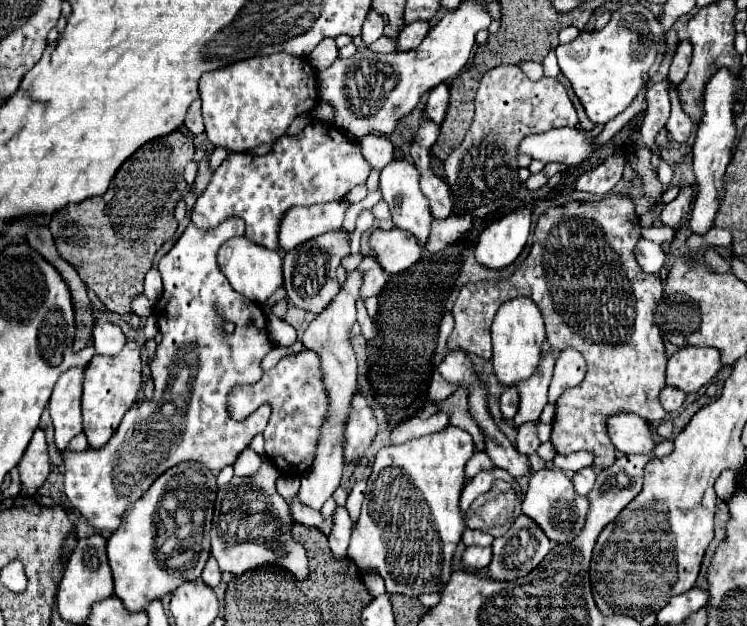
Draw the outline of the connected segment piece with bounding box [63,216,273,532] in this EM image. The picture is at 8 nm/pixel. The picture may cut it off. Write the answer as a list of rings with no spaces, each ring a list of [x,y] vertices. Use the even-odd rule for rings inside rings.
[[[231,216],[229,220],[223,220],[221,224],[217,224],[217,228],[197,228],[193,222],[185,228],[185,232],[179,236],[179,240],[177,240],[175,246],[169,250],[169,254],[165,254],[165,256],[161,258],[161,262],[159,262],[159,272],[161,272],[161,276],[163,276],[163,286],[165,286],[165,290],[163,290],[163,296],[155,302],[153,314],[157,316],[159,330],[161,330],[161,334],[163,334],[163,342],[157,346],[155,356],[153,356],[153,360],[151,360],[151,364],[149,364],[149,366],[151,366],[151,374],[153,374],[153,382],[155,382],[153,398],[151,398],[151,400],[141,398],[141,400],[137,400],[137,402],[129,408],[129,412],[123,416],[123,420],[121,420],[117,432],[109,438],[109,444],[105,444],[105,448],[85,448],[85,452],[63,450],[63,462],[65,462],[65,494],[67,494],[67,498],[73,502],[73,506],[87,518],[87,522],[89,522],[91,526],[95,526],[97,530],[111,530],[111,532],[115,532],[115,530],[119,528],[119,524],[121,524],[121,516],[123,516],[125,508],[127,508],[129,504],[133,504],[137,498],[141,498],[141,496],[149,490],[149,486],[157,480],[157,476],[161,476],[163,472],[167,472],[169,468],[173,468],[173,466],[179,464],[179,462],[195,460],[195,462],[205,464],[211,472],[221,472],[225,466],[231,466],[231,464],[237,460],[237,456],[251,444],[251,440],[253,440],[257,434],[261,434],[261,432],[265,430],[265,426],[267,426],[267,422],[269,422],[269,416],[271,416],[269,404],[263,404],[259,410],[255,410],[255,412],[253,412],[247,420],[243,420],[243,422],[235,422],[235,420],[227,414],[227,408],[225,408],[225,406],[227,406],[229,390],[231,390],[233,386],[237,386],[237,384],[255,384],[255,382],[259,382],[259,378],[263,376],[261,360],[263,360],[265,354],[273,348],[273,344],[271,344],[271,340],[269,340],[269,336],[267,336],[267,330],[265,330],[265,312],[263,312],[263,306],[261,306],[261,304],[253,304],[251,300],[245,300],[245,296],[241,296],[239,292],[233,292],[231,284],[227,282],[227,278],[223,276],[223,272],[221,272],[219,266],[217,266],[217,248],[219,248],[223,242],[227,242],[229,238],[233,238],[233,236],[243,236],[243,234],[245,234],[245,224],[243,224],[243,220],[241,220],[241,218],[233,218],[233,216]],[[223,318],[229,320],[229,322],[233,322],[233,324],[237,326],[233,334],[219,334],[219,332],[217,332],[217,326],[221,324]]]

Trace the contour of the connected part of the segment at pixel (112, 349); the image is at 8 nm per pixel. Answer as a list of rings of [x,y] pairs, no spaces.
[[[95,318],[93,322],[93,344],[97,354],[119,354],[127,338],[117,324],[107,322],[105,318]]]

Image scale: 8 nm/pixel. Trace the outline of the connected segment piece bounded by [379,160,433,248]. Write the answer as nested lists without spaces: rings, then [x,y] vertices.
[[[407,160],[389,162],[381,170],[379,186],[381,186],[381,192],[383,192],[383,200],[389,204],[393,224],[401,230],[411,232],[417,238],[417,242],[421,244],[421,248],[425,248],[425,244],[429,240],[429,234],[431,234],[433,216],[431,216],[431,210],[429,210],[429,202],[427,202],[427,198],[423,196],[423,192],[419,188],[419,174],[417,174],[415,164],[407,162]]]

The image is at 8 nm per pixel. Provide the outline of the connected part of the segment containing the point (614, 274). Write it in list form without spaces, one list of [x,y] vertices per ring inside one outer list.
[[[605,196],[603,200],[599,202],[569,202],[565,206],[559,206],[559,208],[549,208],[541,218],[539,218],[539,226],[535,226],[535,232],[533,232],[533,246],[531,246],[531,254],[525,258],[525,264],[519,266],[515,270],[515,274],[505,280],[505,282],[497,282],[495,286],[481,286],[481,288],[475,288],[475,286],[465,286],[461,288],[459,292],[459,298],[455,300],[455,306],[453,306],[453,320],[455,320],[455,328],[453,332],[449,334],[448,346],[450,349],[462,348],[468,354],[474,353],[481,358],[491,358],[491,322],[493,322],[493,316],[497,312],[497,308],[511,300],[511,298],[517,298],[517,296],[527,296],[531,298],[543,318],[545,318],[545,330],[547,330],[547,340],[553,348],[557,350],[565,350],[565,348],[575,348],[583,354],[583,358],[587,360],[587,376],[583,380],[583,386],[575,386],[567,392],[563,392],[555,404],[555,420],[553,420],[553,430],[551,430],[551,442],[555,446],[555,450],[559,454],[571,454],[571,452],[579,452],[579,450],[589,450],[595,454],[595,468],[601,470],[601,468],[609,468],[613,462],[615,462],[615,448],[607,436],[607,428],[605,428],[605,418],[611,416],[611,414],[619,414],[619,412],[633,412],[633,414],[639,414],[643,420],[647,422],[661,422],[665,418],[665,410],[663,406],[659,404],[659,394],[661,394],[661,388],[665,386],[665,366],[667,366],[667,356],[665,356],[665,348],[663,348],[663,338],[661,338],[661,332],[659,328],[653,324],[653,312],[663,296],[663,286],[661,286],[661,274],[655,272],[655,274],[647,274],[643,272],[643,268],[639,266],[639,262],[635,260],[633,256],[633,248],[639,240],[639,230],[637,226],[631,222],[631,218],[635,216],[635,206],[631,202],[631,198],[627,196]]]

